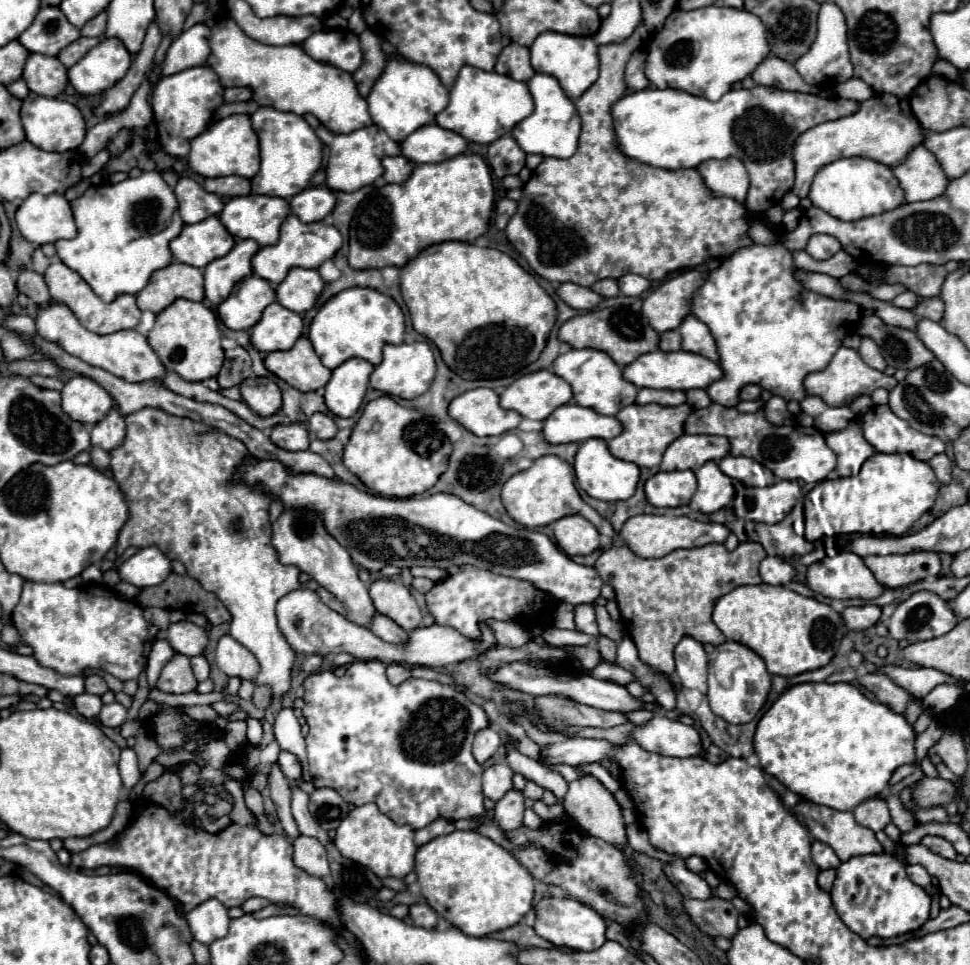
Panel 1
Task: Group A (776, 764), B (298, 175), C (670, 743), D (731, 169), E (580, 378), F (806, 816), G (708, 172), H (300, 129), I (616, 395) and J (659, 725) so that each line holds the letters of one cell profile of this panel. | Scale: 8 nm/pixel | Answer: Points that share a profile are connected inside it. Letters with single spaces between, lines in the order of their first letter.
A
B H
C J
D G
E I
F

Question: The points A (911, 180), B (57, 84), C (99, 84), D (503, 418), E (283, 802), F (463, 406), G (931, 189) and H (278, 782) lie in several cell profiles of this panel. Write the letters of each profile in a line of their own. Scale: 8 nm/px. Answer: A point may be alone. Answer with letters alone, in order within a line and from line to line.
A G
B
C
D F
E H

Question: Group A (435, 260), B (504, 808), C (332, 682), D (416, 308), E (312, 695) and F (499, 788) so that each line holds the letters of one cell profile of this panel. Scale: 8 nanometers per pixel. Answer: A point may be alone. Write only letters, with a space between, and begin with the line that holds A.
A D
B
C E
F

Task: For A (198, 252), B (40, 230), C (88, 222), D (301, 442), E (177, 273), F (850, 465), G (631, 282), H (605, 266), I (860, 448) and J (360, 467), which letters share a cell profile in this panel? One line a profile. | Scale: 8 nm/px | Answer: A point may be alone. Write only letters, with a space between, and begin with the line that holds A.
A
B
C
D
E
F I
G
H
J

